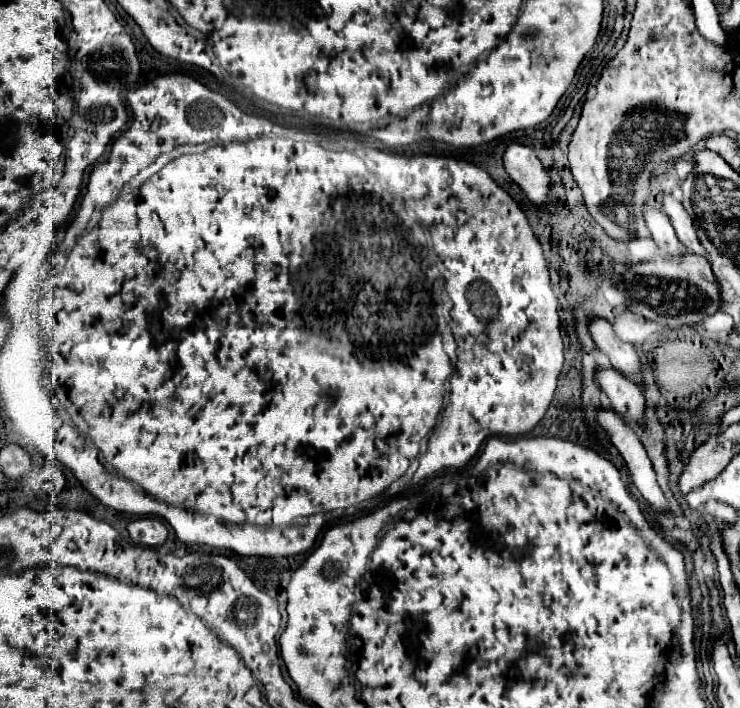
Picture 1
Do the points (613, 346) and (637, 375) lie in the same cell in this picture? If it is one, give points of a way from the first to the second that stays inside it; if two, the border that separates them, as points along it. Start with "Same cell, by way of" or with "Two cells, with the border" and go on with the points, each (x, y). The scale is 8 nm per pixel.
Same cell, by way of (626, 360)

